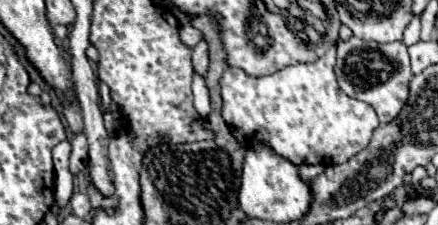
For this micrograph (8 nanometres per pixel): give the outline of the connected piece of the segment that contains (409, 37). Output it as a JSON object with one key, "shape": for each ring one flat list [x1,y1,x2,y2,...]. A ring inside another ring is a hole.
{"shape":[[415,16,404,31,402,41,407,47,417,43,420,40,421,19,420,16]]}

